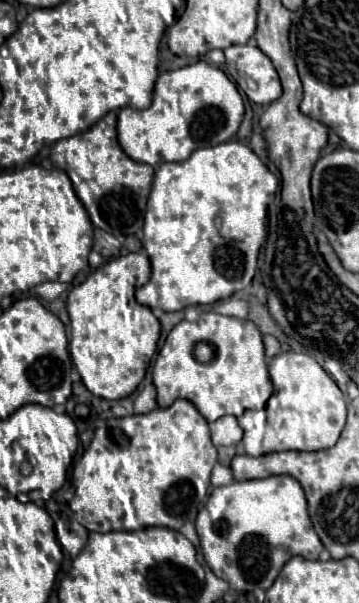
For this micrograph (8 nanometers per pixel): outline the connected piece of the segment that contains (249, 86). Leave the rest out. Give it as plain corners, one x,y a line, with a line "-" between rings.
232,45
224,49
226,69
252,103
268,105
282,93
272,61
254,45

